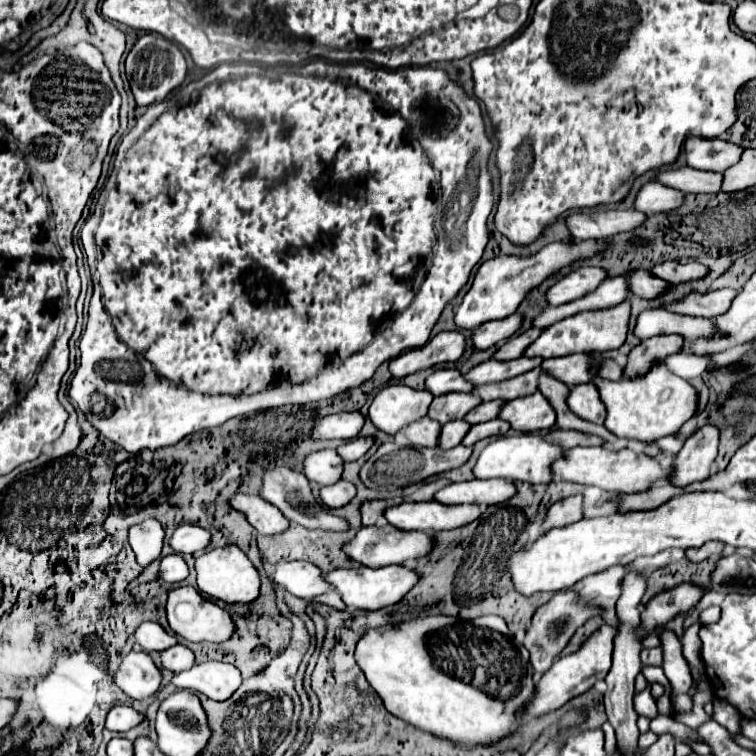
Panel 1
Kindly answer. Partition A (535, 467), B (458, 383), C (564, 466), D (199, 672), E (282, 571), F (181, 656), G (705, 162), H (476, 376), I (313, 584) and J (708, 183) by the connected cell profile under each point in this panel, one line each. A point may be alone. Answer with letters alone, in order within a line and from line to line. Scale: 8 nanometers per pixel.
A
B
C
D
E I
F
G
H
J

